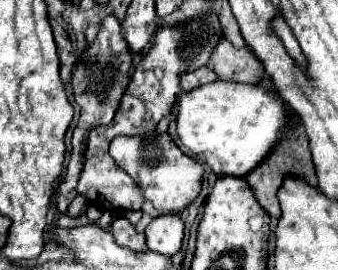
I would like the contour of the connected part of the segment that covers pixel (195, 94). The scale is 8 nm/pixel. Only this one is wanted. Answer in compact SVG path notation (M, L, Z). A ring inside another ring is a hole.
M212 81L206 85L200 85L188 93L182 93L178 97L178 121L176 131L180 145L198 157L198 161L206 163L216 175L226 177L244 177L266 153L270 153L270 145L274 145L274 137L278 137L278 129L282 129L282 105L262 89L262 85L246 85L246 83L234 83L234 81Z

